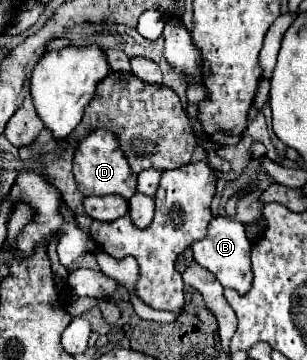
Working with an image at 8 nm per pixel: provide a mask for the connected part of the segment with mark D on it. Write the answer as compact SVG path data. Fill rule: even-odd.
M94 131L82 139L82 143L78 143L74 153L74 179L86 197L116 193L130 199L136 193L136 175L130 171L118 141L114 135L110 135L110 131Z

